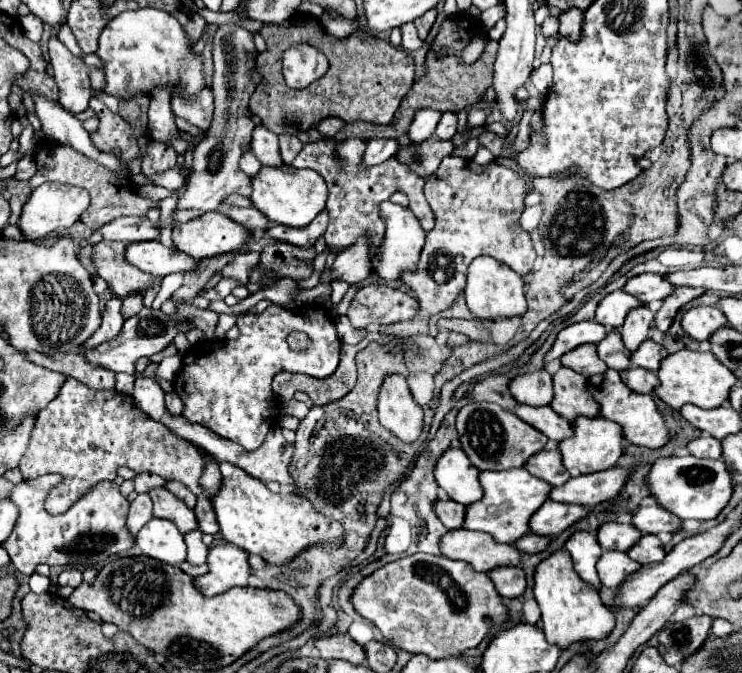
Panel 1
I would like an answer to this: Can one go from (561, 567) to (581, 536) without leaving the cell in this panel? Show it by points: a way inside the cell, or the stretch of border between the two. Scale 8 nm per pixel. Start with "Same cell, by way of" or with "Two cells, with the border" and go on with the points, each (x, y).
Two cells, with the border (565, 549), (570, 554), (574, 571), (576, 571), (578, 577), (582, 579), (584, 583), (587, 583), (587, 586), (590, 586), (591, 590), (598, 592)

